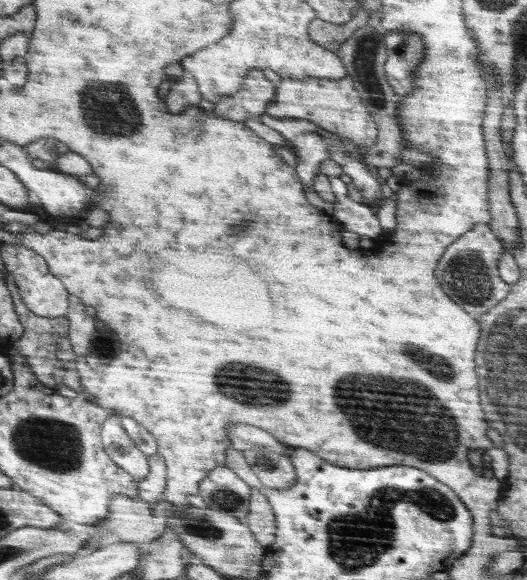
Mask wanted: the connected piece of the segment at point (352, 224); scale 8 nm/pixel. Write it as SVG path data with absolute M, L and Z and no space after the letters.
M330 176L330 182L338 197L333 218L349 232L357 232L361 236L368 236L376 240L382 238L381 222L375 209L363 202L351 200L348 196L348 184L341 179Z

